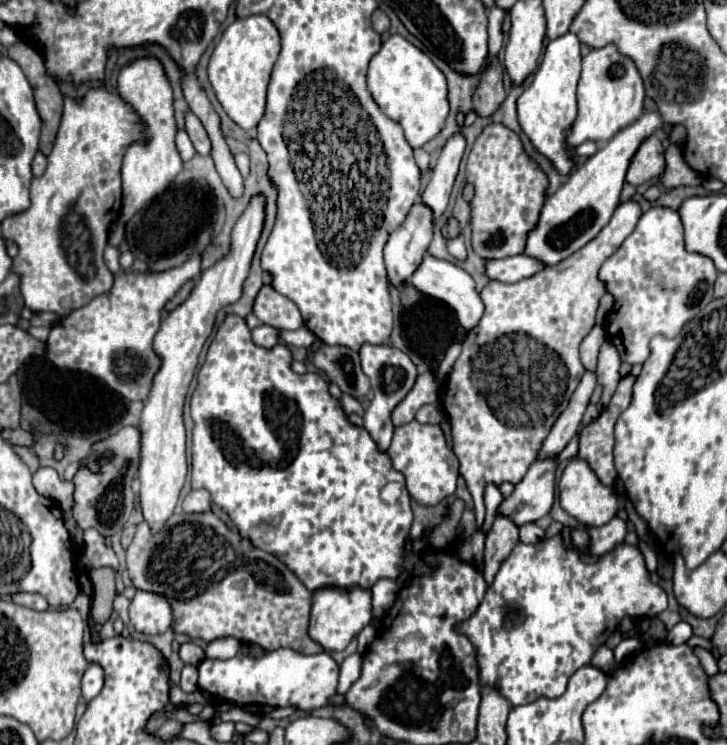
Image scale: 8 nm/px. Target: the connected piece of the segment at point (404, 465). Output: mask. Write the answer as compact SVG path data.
M417 420L395 428L393 444L389 446L389 456L393 468L403 472L407 478L407 490L419 504L439 504L443 498L455 492L457 478L459 478L459 460L447 448L445 436L439 426L433 424L419 424Z

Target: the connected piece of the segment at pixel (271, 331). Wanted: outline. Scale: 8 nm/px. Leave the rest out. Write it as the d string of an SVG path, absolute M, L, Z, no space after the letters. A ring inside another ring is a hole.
M261 324L253 328L253 342L263 348L273 348L279 342L279 330L267 324Z

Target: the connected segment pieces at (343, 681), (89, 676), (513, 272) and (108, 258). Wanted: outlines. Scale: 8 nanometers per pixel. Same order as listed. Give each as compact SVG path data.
M355 652L351 656L347 656L341 664L341 674L339 674L339 686L337 686L337 692L339 694L345 694L351 684L361 676L361 654Z
M89 664L89 668L83 674L83 682L81 682L83 684L83 698L93 700L101 692L103 682L105 682L105 674L101 672L101 666Z
M525 254L485 262L487 278L489 280L499 280L499 282L519 282L523 278L533 276L541 268L543 268L543 264L539 260L529 258Z
M113 246L105 248L105 264L113 274L117 274L121 270L121 266L119 266L119 250L117 248L113 248Z

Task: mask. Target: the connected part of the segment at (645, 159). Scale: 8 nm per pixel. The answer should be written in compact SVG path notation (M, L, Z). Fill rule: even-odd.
M649 136L645 144L635 152L629 170L627 170L627 182L633 186L639 186L665 170L665 158L663 158L663 144L659 138Z

